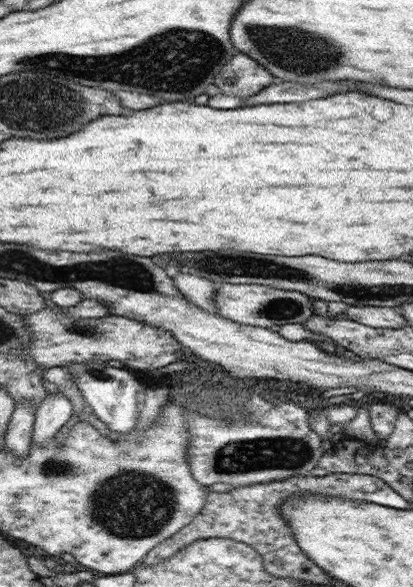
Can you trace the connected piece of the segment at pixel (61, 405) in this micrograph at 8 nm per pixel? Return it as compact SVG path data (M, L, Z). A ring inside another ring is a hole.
M60 391L56 395L49 394L36 409L31 442L38 447L46 445L72 417L72 412L72 401Z

